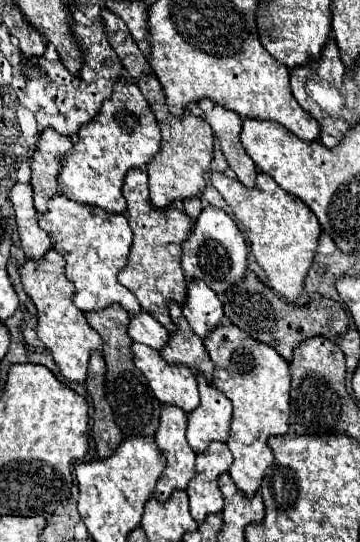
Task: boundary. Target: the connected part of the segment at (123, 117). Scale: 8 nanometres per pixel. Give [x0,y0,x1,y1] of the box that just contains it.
[59,79,161,213]

